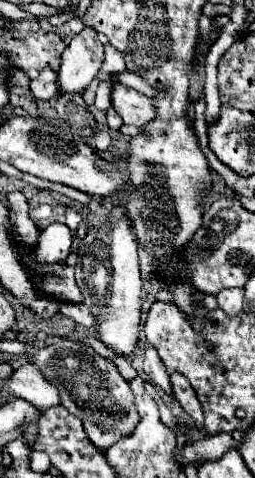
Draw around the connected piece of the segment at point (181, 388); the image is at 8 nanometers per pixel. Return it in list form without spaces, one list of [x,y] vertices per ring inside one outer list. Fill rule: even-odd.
[[[173,373],[171,375],[171,383],[173,383],[173,395],[175,395],[175,399],[195,419],[197,429],[203,429],[203,409],[201,409],[201,405],[197,401],[197,395],[195,395],[193,387],[189,385],[189,381],[183,375]]]

